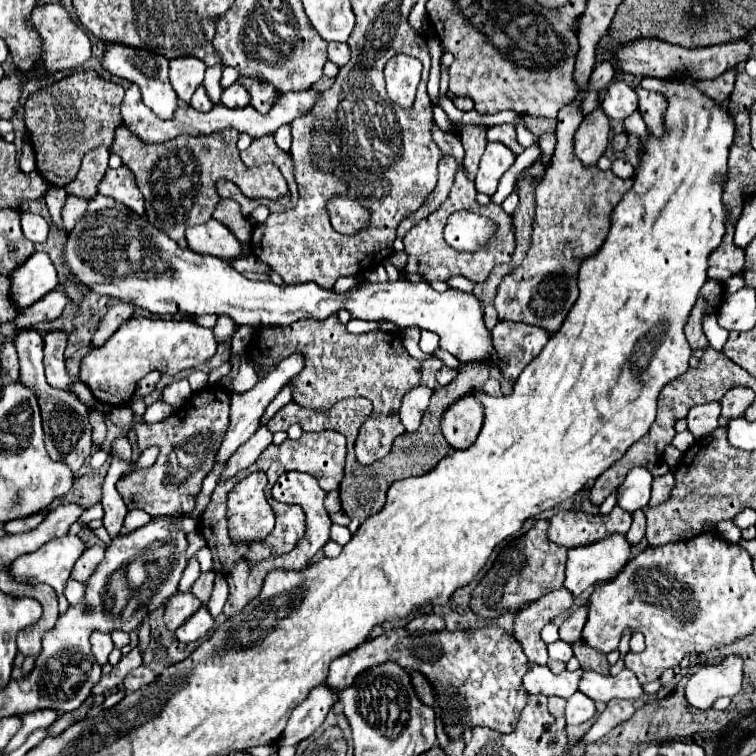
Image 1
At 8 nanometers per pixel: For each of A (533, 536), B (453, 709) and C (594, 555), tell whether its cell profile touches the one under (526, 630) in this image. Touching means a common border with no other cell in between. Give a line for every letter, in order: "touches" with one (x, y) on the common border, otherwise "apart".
A: touches (540, 598)
B: touches (521, 648)
C: touches (568, 592)

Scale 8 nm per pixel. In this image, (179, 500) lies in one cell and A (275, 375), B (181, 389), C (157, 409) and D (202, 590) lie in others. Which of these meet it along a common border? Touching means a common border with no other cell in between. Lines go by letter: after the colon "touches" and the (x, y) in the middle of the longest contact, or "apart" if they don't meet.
A: touches (226, 429)
B: touches (185, 401)
C: touches (159, 421)
D: apart

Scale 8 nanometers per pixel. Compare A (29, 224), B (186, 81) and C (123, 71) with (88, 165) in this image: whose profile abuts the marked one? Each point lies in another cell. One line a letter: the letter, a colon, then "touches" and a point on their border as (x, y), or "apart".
A: apart
B: apart
C: apart

